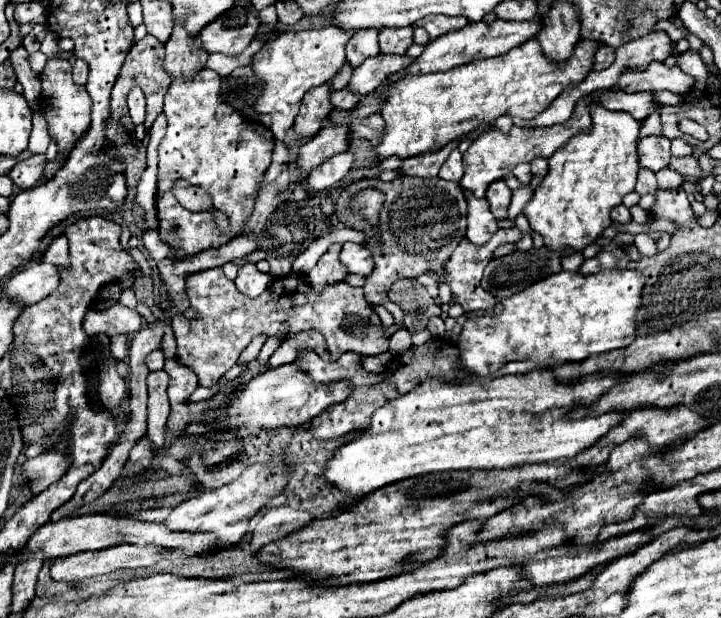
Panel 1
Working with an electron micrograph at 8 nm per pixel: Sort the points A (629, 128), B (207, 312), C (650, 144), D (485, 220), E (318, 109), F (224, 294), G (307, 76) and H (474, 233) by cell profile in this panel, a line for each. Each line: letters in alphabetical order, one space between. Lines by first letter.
A
B F
C
D H
E
G

